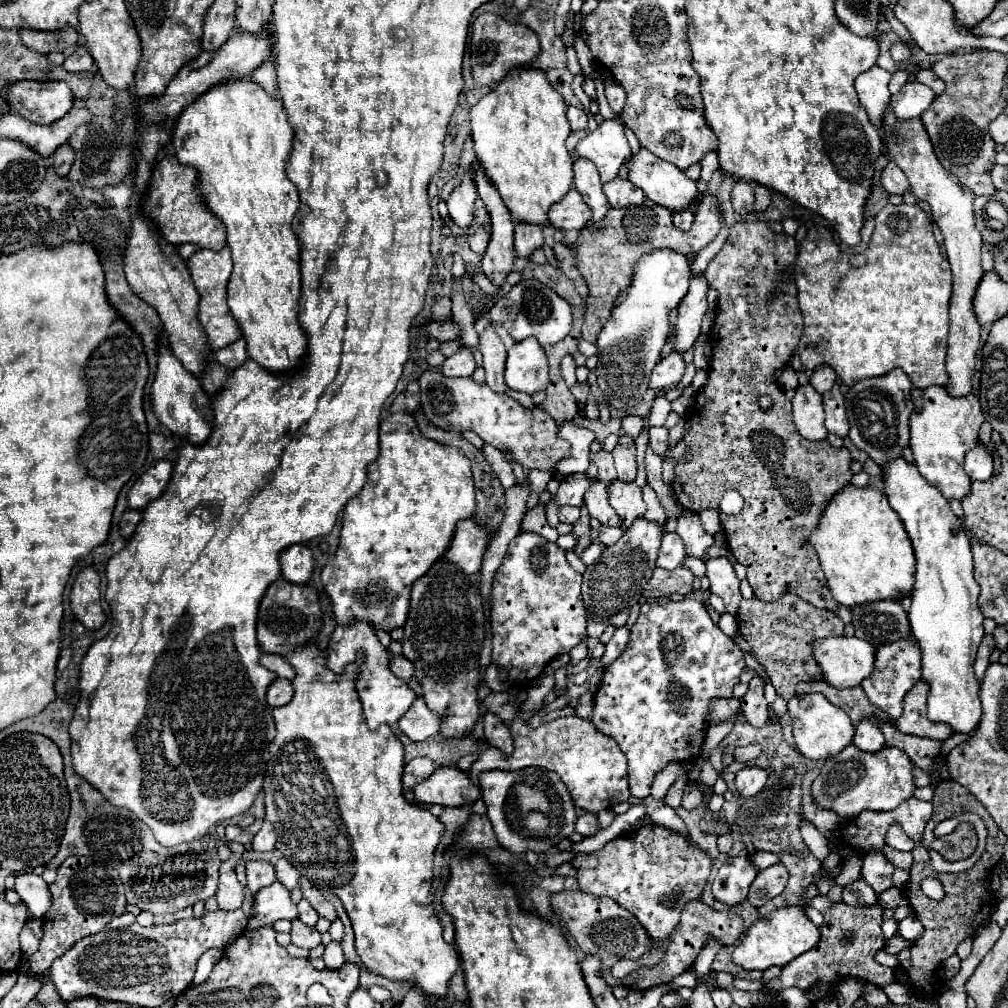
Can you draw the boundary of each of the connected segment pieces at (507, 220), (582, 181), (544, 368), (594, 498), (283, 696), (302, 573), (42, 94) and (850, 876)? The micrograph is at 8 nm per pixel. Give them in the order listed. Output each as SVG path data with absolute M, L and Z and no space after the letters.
M475 161L471 165L471 171L473 171L477 193L483 199L491 217L491 239L483 255L481 267L483 267L483 273L493 283L503 285L505 275L511 271L513 259L515 259L515 253L513 253L515 223L511 219L511 211L503 207L503 199L499 199L499 191L495 191L495 185L491 183L491 179L483 175L483 167L479 167L479 163Z
M577 159L573 163L573 171L575 171L575 187L583 195L585 203L593 211L593 217L589 219L589 223L579 233L597 231L599 223L605 219L607 211L611 209L611 205L607 203L607 197L601 191L601 181L599 181L597 167L587 159Z
M523 339L507 351L507 369L505 381L515 391L525 391L533 395L535 391L545 389L549 377L547 355L537 339Z
M595 483L585 497L585 507L589 511L591 517L599 519L603 525L611 525L611 527L621 527L619 523L619 515L615 515L613 507L607 501L607 487L603 483Z
M277 677L277 679L271 683L271 687L267 689L267 703L269 703L271 707L281 707L281 705L289 703L291 697L293 697L293 685L291 685L291 681L287 681L287 679L279 679L279 677Z
M303 543L291 545L279 553L281 563L281 577L285 577L291 583L305 585L313 571L313 555L311 549Z
M19 81L3 97L11 111L39 125L61 119L73 107L73 93L63 81Z
M851 853L847 859L845 859L845 865L841 869L841 873L835 877L835 883L845 887L847 883L853 883L853 881L859 881L861 879L861 865L863 865L863 853Z

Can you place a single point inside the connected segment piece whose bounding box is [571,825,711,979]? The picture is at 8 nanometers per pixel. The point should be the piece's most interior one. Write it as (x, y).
(653, 872)

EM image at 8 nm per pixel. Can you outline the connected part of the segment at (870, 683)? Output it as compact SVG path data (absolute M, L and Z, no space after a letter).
M899 639L891 645L877 647L875 671L869 679L865 679L861 683L861 687L875 707L879 707L891 719L899 719L899 715L903 713L903 709L901 709L903 697L919 679L921 679L921 651L919 651L917 643L911 643L911 639Z

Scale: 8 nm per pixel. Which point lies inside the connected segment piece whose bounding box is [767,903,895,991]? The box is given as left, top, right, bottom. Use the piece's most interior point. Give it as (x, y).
(833, 954)

